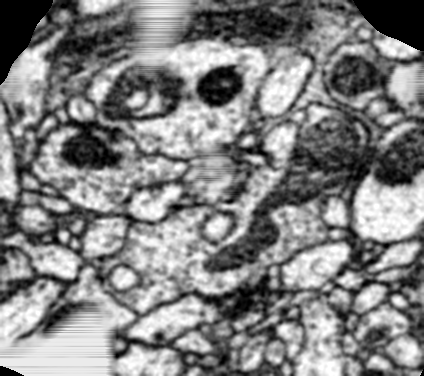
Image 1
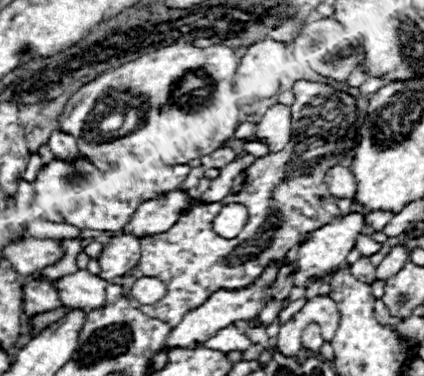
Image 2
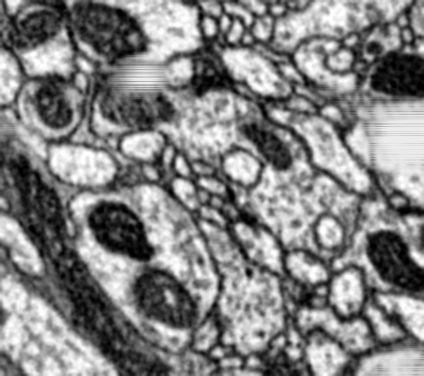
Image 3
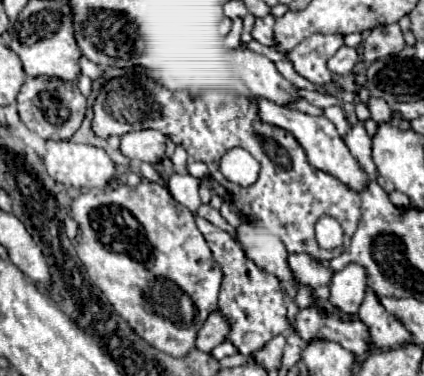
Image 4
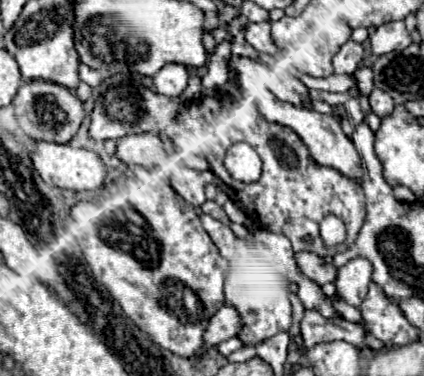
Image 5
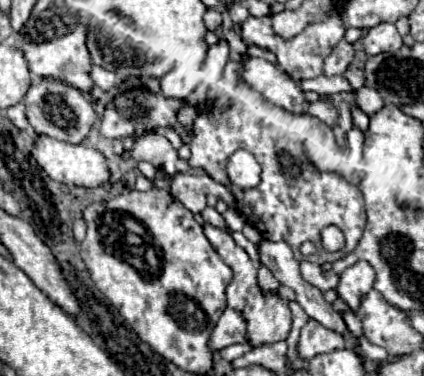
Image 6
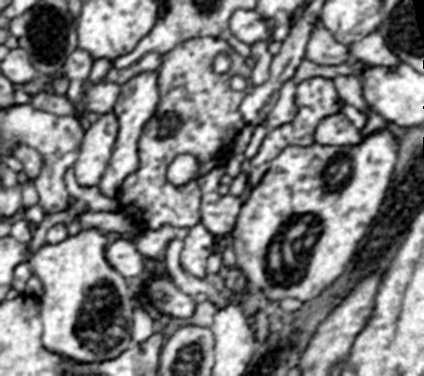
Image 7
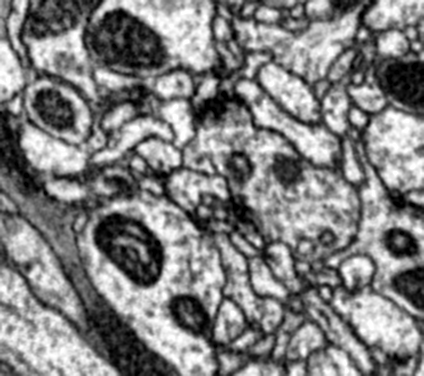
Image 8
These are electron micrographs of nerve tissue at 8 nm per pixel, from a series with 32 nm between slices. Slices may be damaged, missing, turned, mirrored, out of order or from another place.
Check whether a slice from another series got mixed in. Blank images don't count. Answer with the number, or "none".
none

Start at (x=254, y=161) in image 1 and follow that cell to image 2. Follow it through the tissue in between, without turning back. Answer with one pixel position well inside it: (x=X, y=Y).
(x=257, y=149)

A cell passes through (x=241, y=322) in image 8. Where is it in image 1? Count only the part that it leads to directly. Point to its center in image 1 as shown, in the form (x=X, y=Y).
(x=81, y=112)

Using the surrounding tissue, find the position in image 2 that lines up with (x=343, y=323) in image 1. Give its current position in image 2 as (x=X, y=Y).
(x=373, y=291)

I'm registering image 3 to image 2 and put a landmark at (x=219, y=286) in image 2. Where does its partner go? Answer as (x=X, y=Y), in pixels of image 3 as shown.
(x=310, y=163)

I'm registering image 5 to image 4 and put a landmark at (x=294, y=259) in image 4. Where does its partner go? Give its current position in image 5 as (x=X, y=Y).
(x=298, y=255)

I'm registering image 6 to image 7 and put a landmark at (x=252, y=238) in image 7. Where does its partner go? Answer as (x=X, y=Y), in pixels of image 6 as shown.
(x=157, y=213)

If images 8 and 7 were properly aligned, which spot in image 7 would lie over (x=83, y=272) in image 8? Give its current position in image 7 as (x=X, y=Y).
(x=333, y=283)

